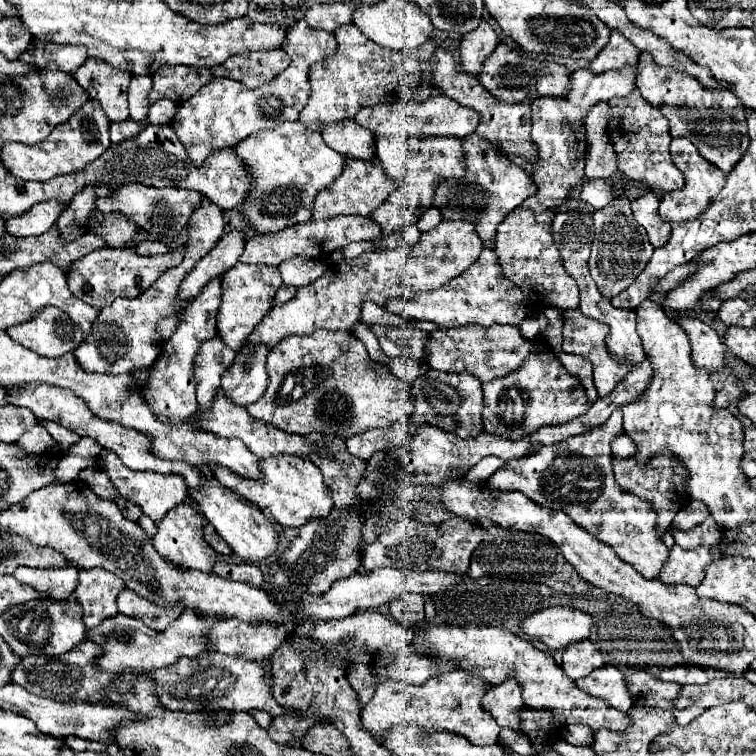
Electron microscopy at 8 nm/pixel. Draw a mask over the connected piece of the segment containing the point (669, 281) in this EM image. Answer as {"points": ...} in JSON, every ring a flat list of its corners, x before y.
{"points":[[692,261,692,263,688,263,688,265,674,267,668,275,664,275,664,279,660,279,660,283,656,285,656,291,658,291,658,293,666,293,666,291,674,289,674,287,680,283,680,279,684,279,688,273,694,273,694,271,696,271,696,261]]}

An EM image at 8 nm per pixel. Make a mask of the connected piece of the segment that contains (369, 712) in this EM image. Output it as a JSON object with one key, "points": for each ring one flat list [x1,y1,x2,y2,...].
{"points":[[454,669,444,675,434,675,420,687,400,683,396,679,386,679,378,685,374,697,362,709,360,719,364,729,376,737,382,735,390,725,414,723,418,727,426,727,428,731,444,729,450,733,464,735,474,745,492,745,498,741,500,727,492,719,492,715,488,715,488,711,484,711,484,707,480,705,480,699,486,695,488,689,490,685,484,679,476,677,472,671,460,669]]}

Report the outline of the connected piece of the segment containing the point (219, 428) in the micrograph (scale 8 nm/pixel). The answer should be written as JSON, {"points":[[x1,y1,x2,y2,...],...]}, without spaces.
{"points":[[218,389,216,391,216,399,212,401,212,411,208,411,208,419,204,419,204,431,212,431,216,435,222,435,222,437,238,437,244,441,244,445,250,447,250,451,260,457,260,459,266,459,270,455,282,455,282,453,290,453,290,455,298,455,302,459,306,459,306,455,310,451,314,451,314,447,310,445,310,441,302,435,288,435,268,423,262,423,262,421,256,421,248,415,248,411,242,407,232,407,232,403,228,403,228,399,224,399,224,393]]}

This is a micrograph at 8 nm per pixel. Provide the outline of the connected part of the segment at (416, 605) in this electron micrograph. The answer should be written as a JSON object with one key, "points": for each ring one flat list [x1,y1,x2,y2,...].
{"points":[[406,593,390,603,390,617,400,625,416,625,424,621,424,595]]}

